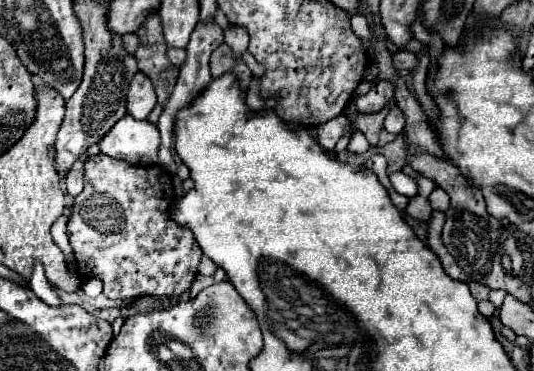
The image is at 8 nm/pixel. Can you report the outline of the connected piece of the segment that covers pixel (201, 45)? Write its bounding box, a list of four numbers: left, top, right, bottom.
[159,19,223,171]

